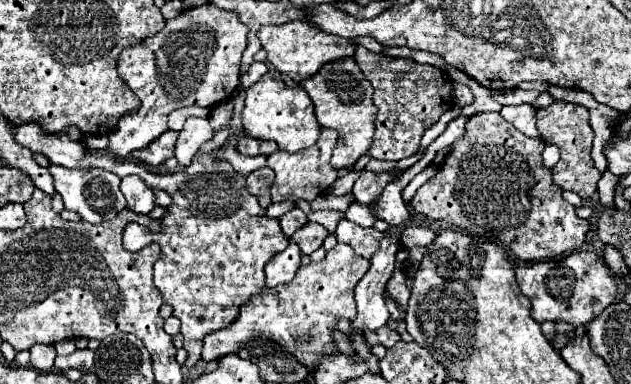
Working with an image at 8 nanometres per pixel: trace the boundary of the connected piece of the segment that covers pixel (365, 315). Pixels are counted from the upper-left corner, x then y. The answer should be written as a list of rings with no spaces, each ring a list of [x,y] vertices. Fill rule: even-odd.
[[[390,227],[386,231],[386,235],[380,239],[380,249],[372,255],[372,267],[368,269],[368,273],[360,279],[360,283],[356,285],[354,293],[356,293],[356,305],[358,305],[358,315],[356,319],[352,321],[352,327],[360,333],[364,331],[376,331],[378,327],[386,325],[390,313],[386,309],[386,303],[384,303],[384,287],[386,287],[386,281],[392,277],[394,273],[394,265],[396,265],[396,253],[400,249],[400,237],[402,237],[402,227]]]

